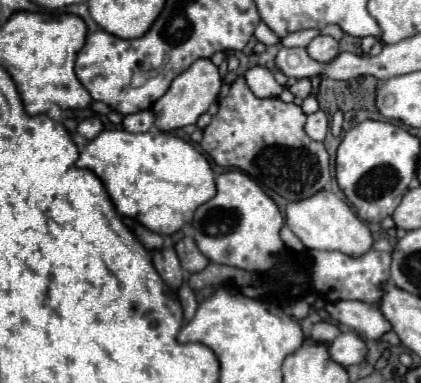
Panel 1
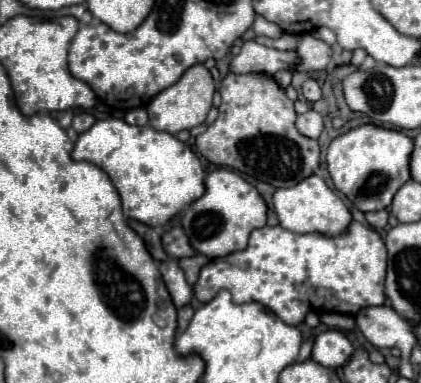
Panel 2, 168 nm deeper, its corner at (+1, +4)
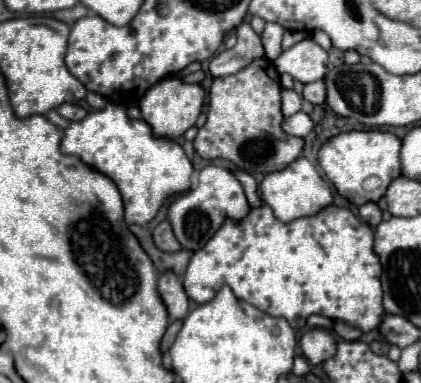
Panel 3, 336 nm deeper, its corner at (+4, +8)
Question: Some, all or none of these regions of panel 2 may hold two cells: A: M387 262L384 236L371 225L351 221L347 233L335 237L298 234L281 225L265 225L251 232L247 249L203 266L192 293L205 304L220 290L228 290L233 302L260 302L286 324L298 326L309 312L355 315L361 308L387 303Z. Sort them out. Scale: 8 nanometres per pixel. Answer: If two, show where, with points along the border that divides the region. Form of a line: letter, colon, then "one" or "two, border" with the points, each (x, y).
A: one

